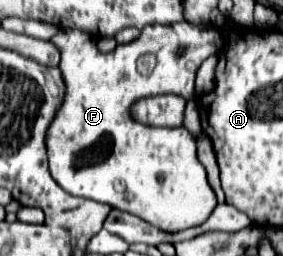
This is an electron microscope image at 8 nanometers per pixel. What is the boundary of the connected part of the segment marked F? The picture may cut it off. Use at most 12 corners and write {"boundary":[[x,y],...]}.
{"boundary":[[147,25],[101,53],[59,29],[65,101],[49,171],[71,195],[163,231],[217,197],[183,129],[133,101],[195,95],[223,39]]}

